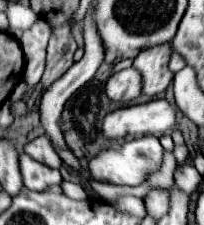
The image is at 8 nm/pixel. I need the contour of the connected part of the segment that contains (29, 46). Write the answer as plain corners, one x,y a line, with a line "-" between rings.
41,19
39,23
33,25
33,29
23,31
23,35
19,39
19,45
21,45
23,53
25,53
25,83
27,83
25,97
41,81
49,35
51,35
51,27
49,27
49,23
45,19

